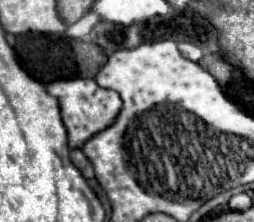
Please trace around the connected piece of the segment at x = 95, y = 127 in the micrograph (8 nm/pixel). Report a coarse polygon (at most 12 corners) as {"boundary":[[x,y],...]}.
{"boundary":[[93,79],[47,85],[69,149],[111,127],[121,97]]}

